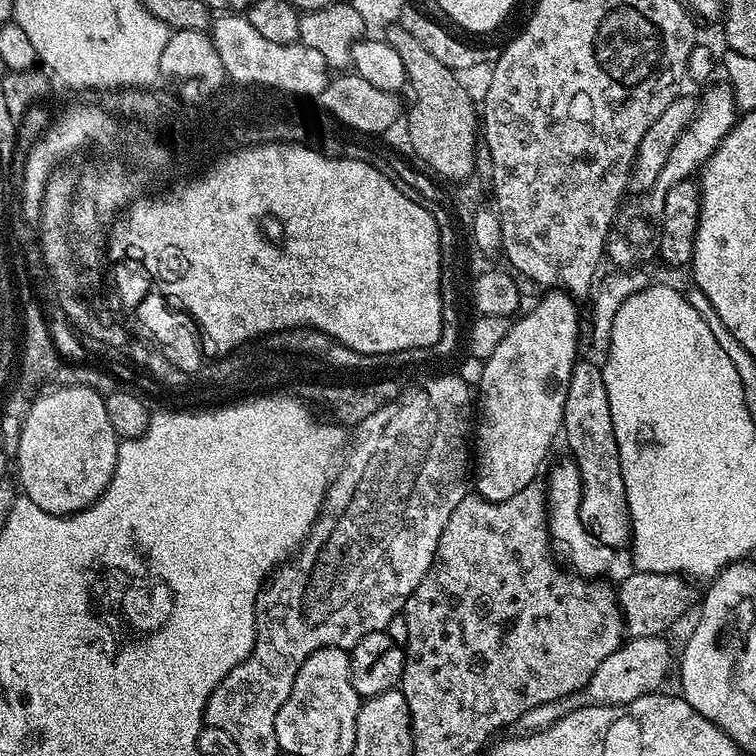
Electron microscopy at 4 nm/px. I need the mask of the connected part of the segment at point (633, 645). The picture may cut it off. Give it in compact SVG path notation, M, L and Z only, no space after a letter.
M633 636L625 639L598 670L594 670L594 678L582 692L575 692L569 696L558 698L554 702L546 702L542 706L534 706L534 710L526 710L522 714L519 727L525 733L537 732L539 728L548 728L558 718L570 714L574 710L586 707L587 704L629 704L643 696L650 696L661 691L664 679L668 676L668 667L673 667L674 652L668 649L667 639L664 636L651 636L650 638L638 638Z

